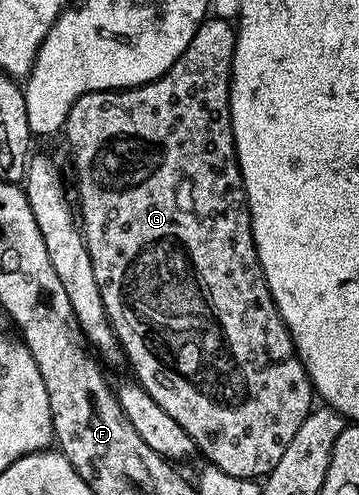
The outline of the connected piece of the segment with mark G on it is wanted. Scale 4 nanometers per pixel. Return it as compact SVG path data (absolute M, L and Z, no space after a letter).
M209 16L198 27L198 31L194 31L194 39L190 39L190 47L186 47L186 51L182 51L182 55L178 55L175 63L161 77L154 79L149 85L139 85L137 89L103 89L102 91L94 91L93 93L82 95L76 100L74 107L70 107L68 122L64 125L62 133L63 136L68 136L68 145L72 148L73 155L76 156L76 193L80 196L78 217L82 222L84 242L90 251L90 263L94 263L94 283L98 283L98 291L102 291L102 303L106 307L106 315L110 319L112 330L116 340L120 342L120 347L126 361L128 357L128 365L132 368L133 373L131 373L131 376L146 390L150 395L150 399L154 399L154 403L158 403L158 407L162 407L162 411L166 411L166 415L172 416L182 426L182 431L186 431L186 435L190 435L190 439L194 439L199 456L201 458L204 456L203 460L207 464L226 471L226 475L263 479L275 467L278 459L282 459L290 439L294 439L294 434L298 432L298 427L302 427L302 423L307 419L308 414L312 412L314 408L314 390L312 388L312 381L308 378L306 367L301 363L300 357L296 353L290 331L286 327L286 323L270 295L270 287L264 278L262 263L258 263L258 251L254 243L250 211L248 210L248 196L244 190L242 175L238 167L238 155L234 147L234 135L232 134L232 124L230 123L230 79L232 78L232 60L234 59L235 46L236 30L233 22L223 17Z

